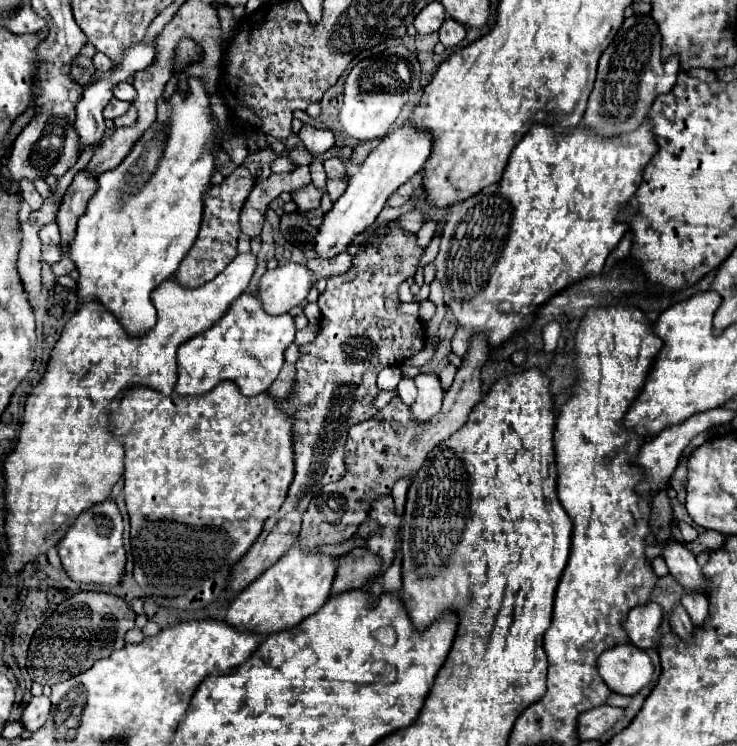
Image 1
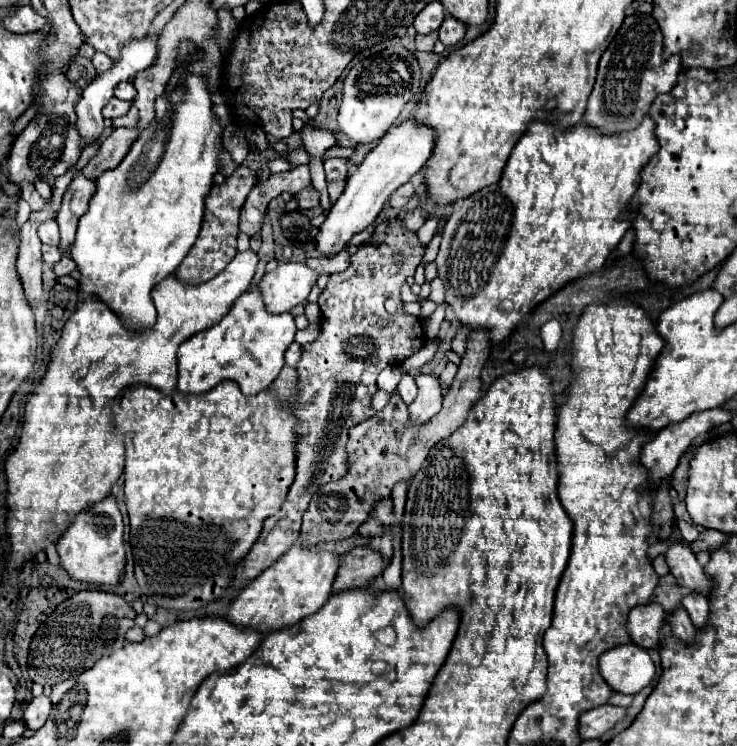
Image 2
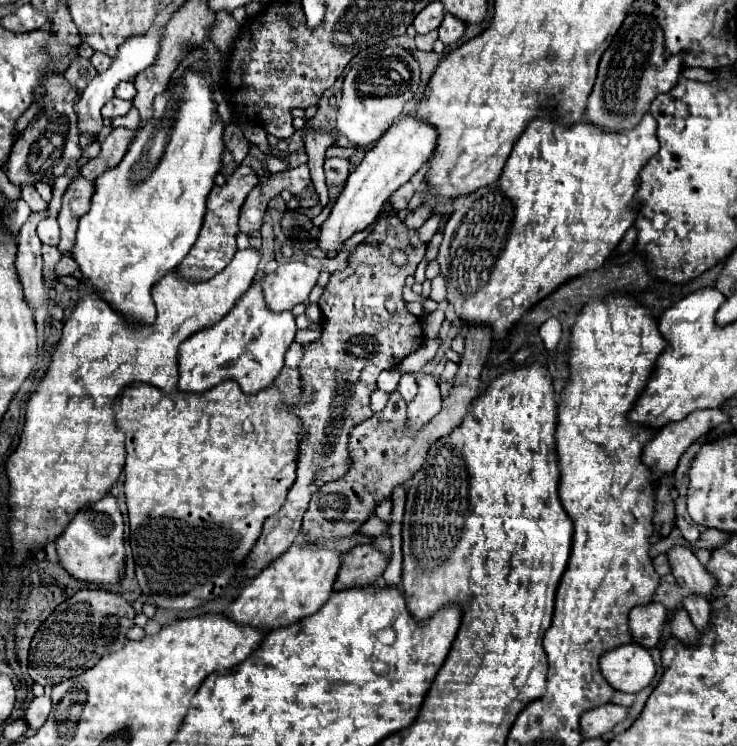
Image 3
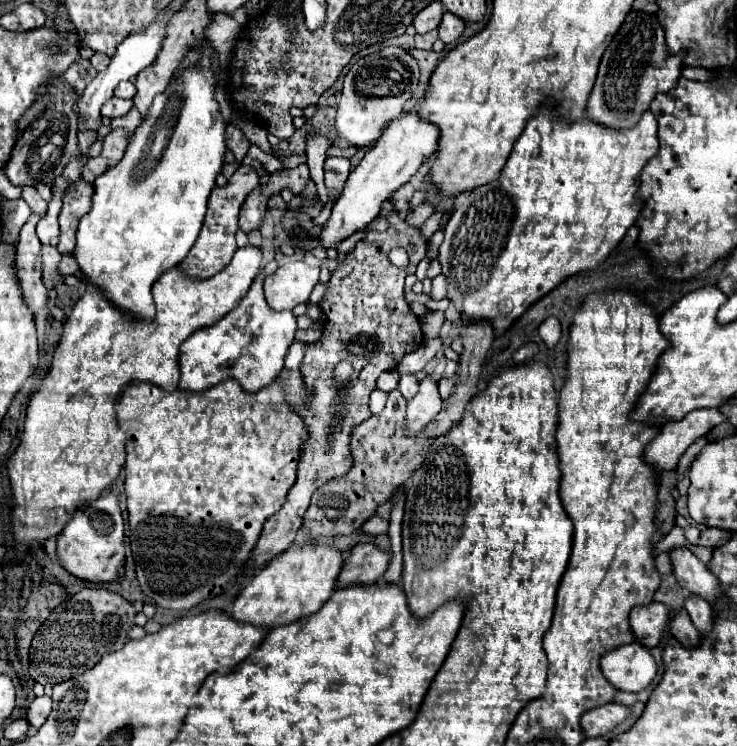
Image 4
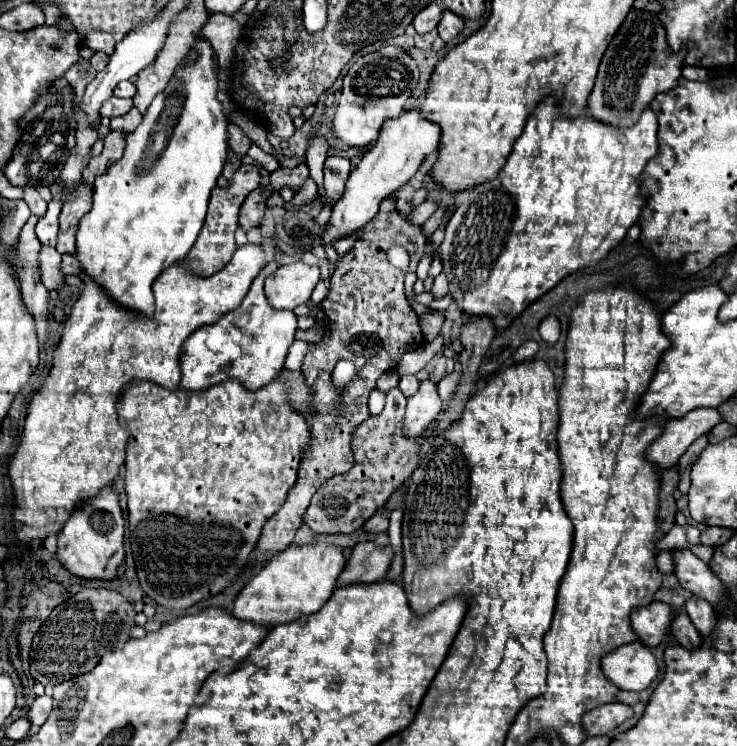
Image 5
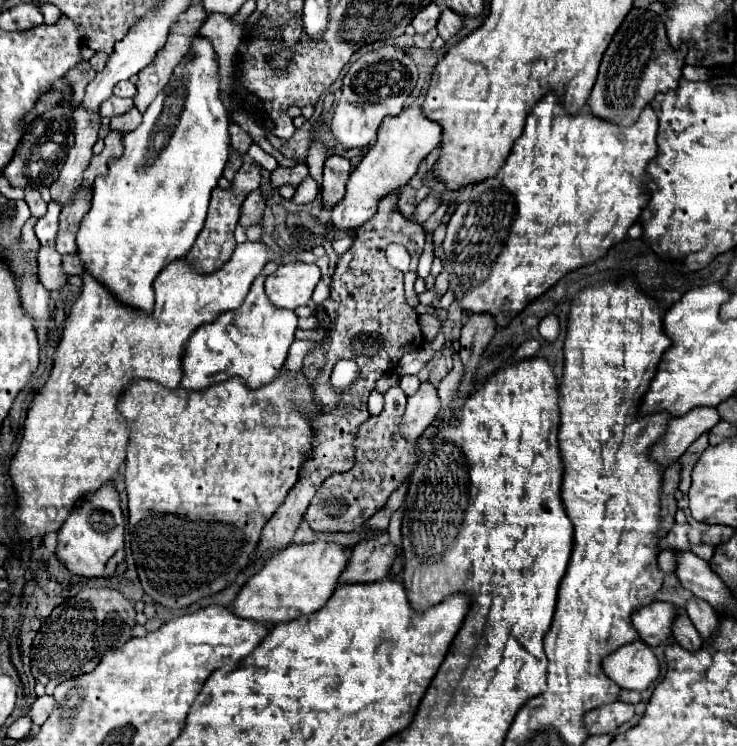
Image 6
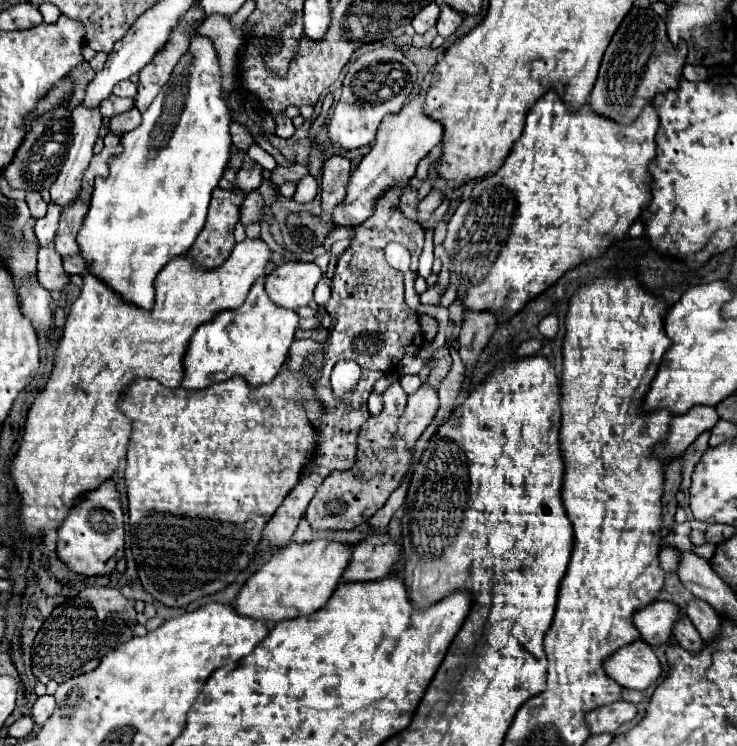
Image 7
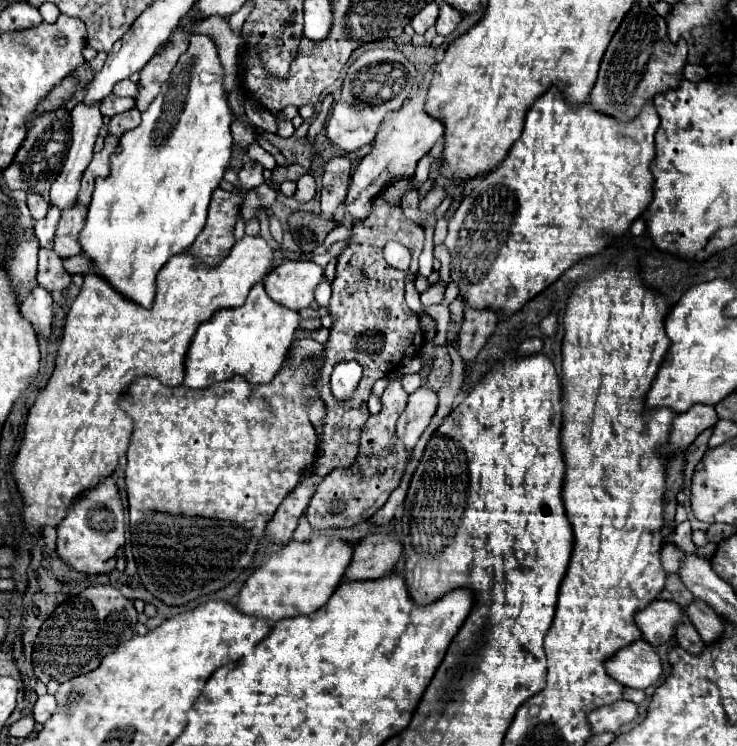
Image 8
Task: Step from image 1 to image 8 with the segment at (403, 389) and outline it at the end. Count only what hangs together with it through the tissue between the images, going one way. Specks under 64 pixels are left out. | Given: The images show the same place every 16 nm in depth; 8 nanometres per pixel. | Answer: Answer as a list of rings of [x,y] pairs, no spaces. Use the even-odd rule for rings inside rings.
[[[406,374],[406,376],[402,376],[402,388],[404,388],[408,394],[416,392],[420,386],[422,386],[422,380],[420,380],[418,374]]]

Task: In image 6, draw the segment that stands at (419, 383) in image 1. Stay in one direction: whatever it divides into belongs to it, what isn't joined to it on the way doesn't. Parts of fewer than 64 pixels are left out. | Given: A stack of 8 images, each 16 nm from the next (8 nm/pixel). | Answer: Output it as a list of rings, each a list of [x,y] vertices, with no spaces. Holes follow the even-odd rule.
[[[424,380],[414,396],[408,398],[406,414],[402,418],[402,436],[410,442],[422,436],[422,432],[430,426],[430,422],[438,416],[440,412],[440,398],[436,388]]]

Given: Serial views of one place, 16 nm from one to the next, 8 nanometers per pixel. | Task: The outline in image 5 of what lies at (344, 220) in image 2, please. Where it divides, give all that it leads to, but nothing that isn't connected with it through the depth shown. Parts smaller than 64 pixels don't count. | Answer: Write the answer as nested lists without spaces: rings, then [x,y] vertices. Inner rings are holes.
[[[418,110],[402,112],[402,116],[388,120],[380,132],[378,142],[364,154],[362,162],[352,170],[342,198],[334,204],[332,216],[324,226],[322,242],[324,246],[334,246],[336,240],[362,230],[368,224],[384,198],[394,194],[400,186],[404,186],[420,168],[420,164],[438,148],[440,128],[420,116]]]

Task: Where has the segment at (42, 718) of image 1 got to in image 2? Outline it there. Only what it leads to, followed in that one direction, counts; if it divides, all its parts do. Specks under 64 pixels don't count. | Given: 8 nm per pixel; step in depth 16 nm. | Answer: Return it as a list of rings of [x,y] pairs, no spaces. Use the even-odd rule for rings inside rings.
[[[38,696],[38,698],[32,698],[30,704],[26,706],[24,710],[24,716],[22,716],[22,722],[28,730],[38,730],[46,720],[48,720],[48,712],[52,710],[52,702],[50,698],[46,696]]]

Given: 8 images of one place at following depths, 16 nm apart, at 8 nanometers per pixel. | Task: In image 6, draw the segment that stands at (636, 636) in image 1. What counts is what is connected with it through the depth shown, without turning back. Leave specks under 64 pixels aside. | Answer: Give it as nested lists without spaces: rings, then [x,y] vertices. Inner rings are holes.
[[[652,602],[632,612],[632,624],[640,640],[648,646],[658,646],[668,640],[674,618],[676,618],[676,610],[672,604],[666,602]]]

